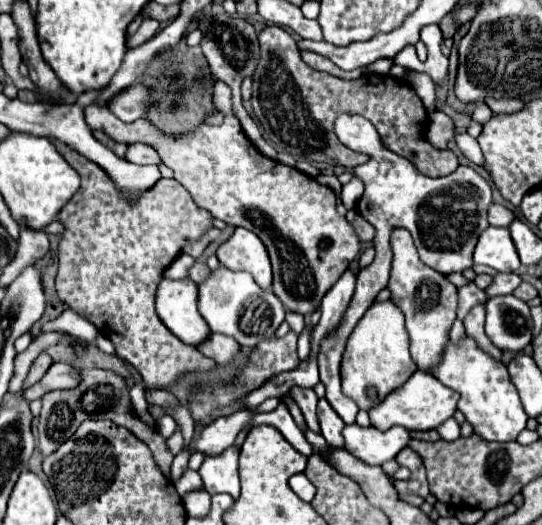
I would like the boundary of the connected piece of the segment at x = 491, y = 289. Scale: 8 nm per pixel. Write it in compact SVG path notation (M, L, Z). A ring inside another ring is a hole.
M498 273L492 284L485 290L487 296L494 297L512 294L522 283L522 278L514 273Z

